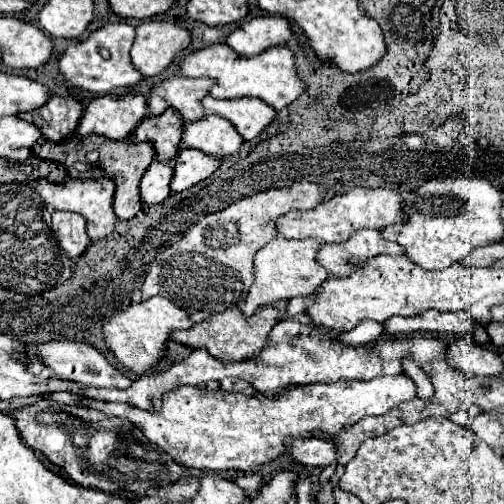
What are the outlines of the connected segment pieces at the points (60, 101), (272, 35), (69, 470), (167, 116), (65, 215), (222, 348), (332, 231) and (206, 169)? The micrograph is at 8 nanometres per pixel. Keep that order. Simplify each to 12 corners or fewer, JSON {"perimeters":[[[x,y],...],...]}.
{"perimeters":[[[52,96],[20,114],[52,142],[76,136],[82,104]],[[258,16],[236,28],[226,44],[256,56],[286,44],[284,16]],[[38,400],[20,438],[68,480],[144,494],[184,468],[130,422]],[[168,108],[148,116],[130,142],[152,142],[156,158],[178,154],[184,120]],[[52,212],[52,230],[70,258],[90,246],[86,220]],[[286,300],[250,318],[212,314],[170,340],[240,362],[256,356]],[[356,186],[276,220],[286,240],[344,242],[404,222],[398,192]],[[202,150],[176,156],[172,192],[182,192],[220,166]]]}

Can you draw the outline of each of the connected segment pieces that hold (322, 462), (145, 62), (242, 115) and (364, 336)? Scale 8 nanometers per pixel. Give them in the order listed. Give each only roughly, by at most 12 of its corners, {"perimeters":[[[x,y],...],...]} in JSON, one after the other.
{"perimeters":[[[318,438],[292,442],[288,454],[306,466],[336,462],[336,446]],[[150,20],[136,28],[132,64],[162,74],[190,46],[190,30]],[[260,98],[202,100],[208,114],[254,140],[276,118]],[[360,322],[336,336],[350,346],[362,346],[384,332],[382,322]]]}

